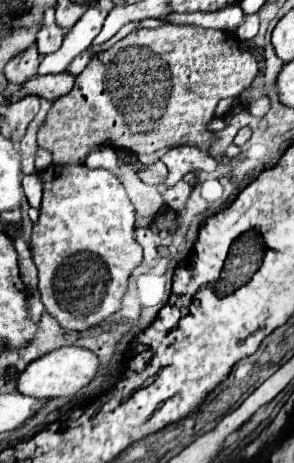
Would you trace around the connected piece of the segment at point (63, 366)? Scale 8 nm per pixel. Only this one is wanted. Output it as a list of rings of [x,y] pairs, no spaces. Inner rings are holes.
[[[60,347],[52,353],[46,353],[44,357],[34,359],[34,363],[30,363],[30,367],[26,367],[26,371],[20,375],[16,391],[44,401],[52,397],[72,397],[92,381],[96,369],[98,369],[98,357],[92,351],[88,349],[82,351],[80,347]]]

